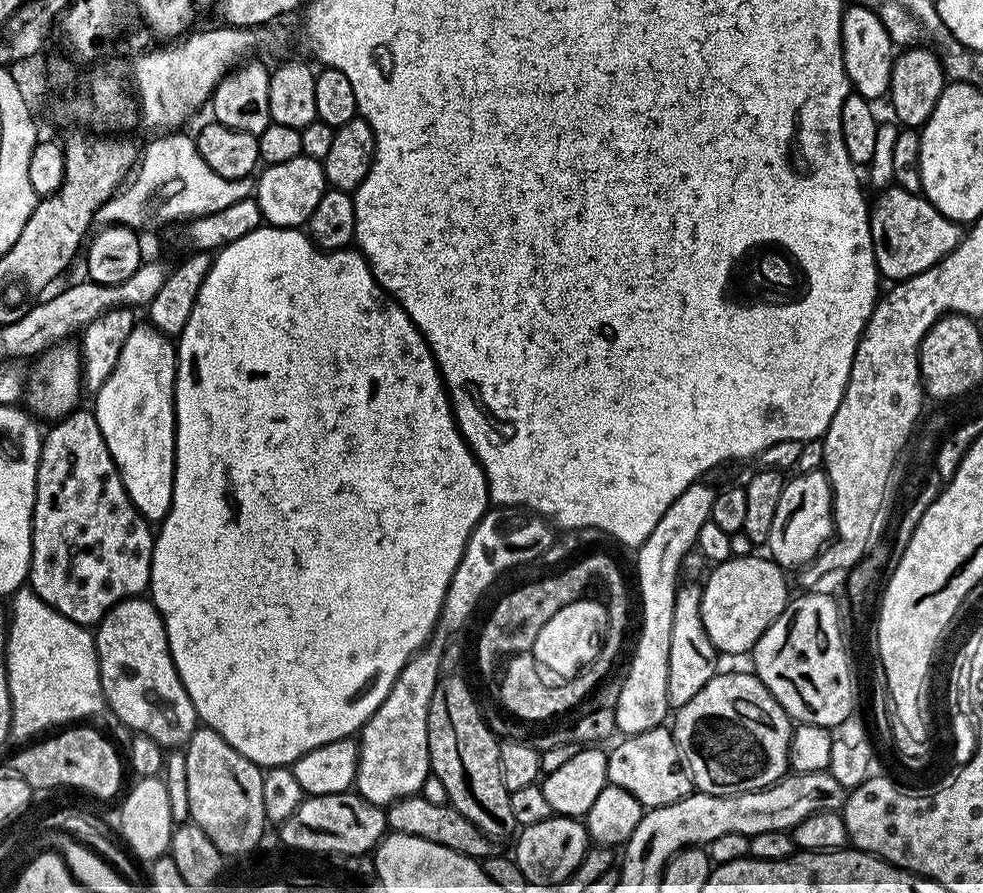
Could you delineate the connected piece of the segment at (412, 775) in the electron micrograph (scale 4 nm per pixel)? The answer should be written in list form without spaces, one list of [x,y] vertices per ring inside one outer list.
[[[499,506],[489,507],[484,513],[480,523],[470,534],[466,542],[466,550],[458,562],[458,570],[454,570],[454,578],[450,578],[450,586],[444,595],[440,617],[436,620],[434,635],[428,643],[415,652],[406,662],[406,666],[398,674],[390,694],[378,706],[378,710],[365,722],[358,733],[358,770],[356,771],[355,791],[363,800],[371,804],[387,806],[396,800],[407,796],[417,795],[423,789],[426,778],[430,775],[428,763],[428,711],[430,710],[430,698],[436,689],[436,683],[441,678],[439,663],[446,641],[467,622],[476,608],[476,603],[484,596],[484,591],[499,578],[503,572],[524,564],[527,560],[536,560],[543,557],[554,539],[554,528],[544,517],[529,512],[523,508],[502,508]]]

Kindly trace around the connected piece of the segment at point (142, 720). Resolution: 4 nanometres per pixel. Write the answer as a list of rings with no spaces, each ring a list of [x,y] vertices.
[[[133,598],[115,604],[94,628],[96,655],[100,658],[100,685],[104,691],[107,711],[112,711],[133,733],[148,735],[164,750],[176,750],[187,745],[198,727],[196,711],[178,678],[178,670],[172,661],[164,619],[148,598]]]

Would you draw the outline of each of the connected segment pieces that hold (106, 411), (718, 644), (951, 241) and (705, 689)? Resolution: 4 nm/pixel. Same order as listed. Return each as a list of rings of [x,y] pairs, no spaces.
[[[147,322],[137,323],[118,354],[118,362],[95,392],[96,408],[94,415],[102,430],[102,438],[114,458],[116,468],[124,483],[130,502],[137,508],[144,519],[159,522],[166,518],[172,505],[174,478],[176,477],[176,349],[177,345],[169,337]]]
[[[740,554],[733,555],[731,560],[723,560],[721,564],[715,565],[715,567],[711,569],[713,572],[710,573],[711,571],[709,571],[707,573],[707,576],[709,575],[708,581],[703,581],[702,591],[700,593],[702,626],[706,626],[706,634],[710,638],[710,642],[714,642],[717,653],[724,654],[724,652],[729,652],[729,654],[732,656],[738,655],[739,652],[744,652],[744,654],[751,653],[752,649],[756,647],[758,638],[762,638],[764,631],[766,631],[768,627],[770,627],[770,625],[772,625],[772,623],[780,617],[782,610],[789,602],[790,593],[788,593],[788,580],[786,577],[784,577],[787,576],[785,569],[781,568],[775,560],[769,558],[767,555],[764,556],[740,556]]]
[[[889,186],[876,197],[876,204],[874,200],[870,208],[872,249],[876,271],[888,282],[908,280],[930,270],[930,266],[959,246],[961,225],[942,215],[923,195],[908,192],[899,186]]]
[[[717,671],[710,682],[706,682],[706,686],[702,686],[690,702],[686,702],[686,706],[678,709],[675,716],[676,725],[671,725],[670,731],[676,737],[676,745],[680,748],[693,785],[701,792],[719,796],[753,792],[778,783],[789,771],[788,748],[792,745],[793,721],[786,710],[782,710],[774,694],[770,694],[770,690],[766,690],[766,686],[751,671]]]

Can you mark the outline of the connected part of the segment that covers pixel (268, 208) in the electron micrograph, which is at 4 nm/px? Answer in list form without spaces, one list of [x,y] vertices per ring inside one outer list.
[[[301,154],[298,158],[290,158],[290,162],[269,164],[263,170],[264,173],[259,173],[260,181],[257,179],[254,184],[254,198],[260,207],[263,223],[273,228],[307,225],[310,214],[314,214],[314,206],[318,206],[326,190],[323,163]]]

